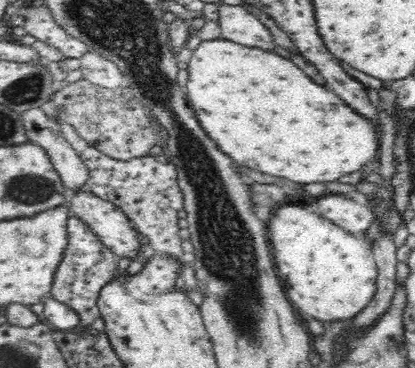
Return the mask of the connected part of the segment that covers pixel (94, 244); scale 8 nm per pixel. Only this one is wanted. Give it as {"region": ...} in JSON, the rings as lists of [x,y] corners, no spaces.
{"region":[[[71,215],[66,231],[68,245],[63,254],[63,260],[59,264],[59,270],[55,274],[53,290],[50,290],[49,296],[75,310],[81,323],[78,330],[85,330],[100,317],[98,298],[101,289],[117,278],[119,274],[116,269],[118,258],[102,245],[100,238],[81,218]]]}

